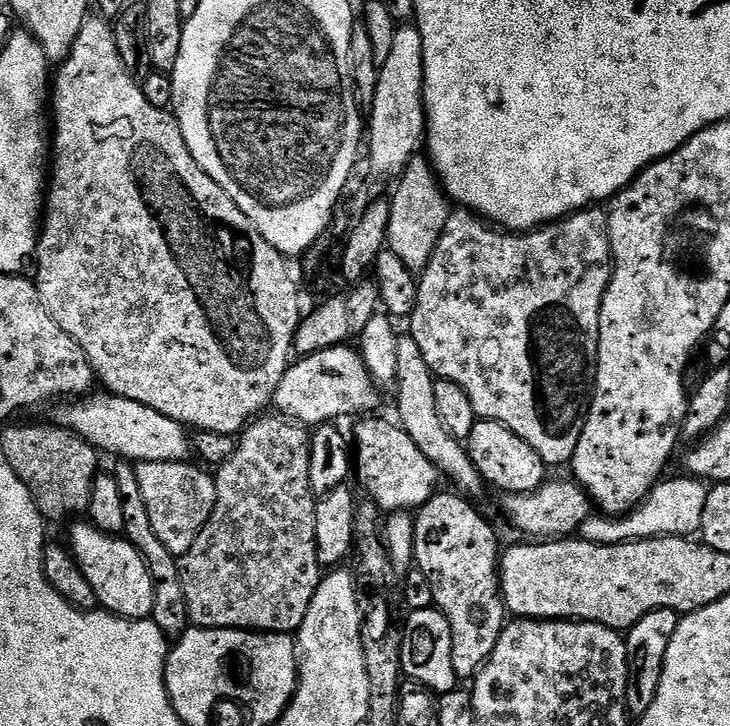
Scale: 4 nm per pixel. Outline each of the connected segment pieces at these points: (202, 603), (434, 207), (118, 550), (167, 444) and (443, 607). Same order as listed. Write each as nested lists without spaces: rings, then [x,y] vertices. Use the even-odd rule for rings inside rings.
[[[279,414],[261,415],[243,429],[234,454],[215,469],[216,505],[194,546],[179,557],[189,621],[197,628],[242,628],[254,632],[300,631],[322,579],[314,514],[317,497],[310,486],[309,429]]]
[[[417,154],[412,157],[404,173],[395,181],[396,189],[390,195],[390,226],[388,227],[387,251],[398,254],[398,258],[413,274],[423,272],[424,267],[430,262],[434,250],[438,246],[438,238],[442,238],[442,230],[446,230],[446,222],[450,215],[450,201],[444,185],[432,167],[432,161],[427,155]]]
[[[91,522],[83,523],[72,528],[70,551],[90,586],[94,586],[99,607],[125,620],[149,619],[154,610],[154,582],[140,551],[127,538],[103,532]]]
[[[88,394],[83,398],[72,398],[67,402],[55,405],[55,423],[61,428],[69,428],[83,436],[86,443],[101,453],[113,452],[128,462],[174,462],[175,460],[187,461],[190,454],[190,432],[185,425],[179,424],[174,418],[166,418],[166,414],[158,414],[158,410],[150,410],[142,402],[134,402],[130,398],[122,398],[111,394],[96,396]]]
[[[441,491],[439,494],[431,496],[425,504],[422,505],[420,509],[415,513],[414,523],[416,529],[414,530],[414,564],[419,571],[422,571],[426,574],[426,578],[430,578],[430,586],[434,590],[434,605],[439,608],[440,612],[447,620],[450,622],[450,638],[452,639],[452,657],[454,658],[454,670],[456,671],[457,677],[464,678],[464,676],[468,676],[468,678],[475,677],[476,673],[480,671],[481,668],[484,667],[485,662],[490,658],[490,654],[494,654],[494,646],[498,646],[498,638],[502,634],[502,630],[504,629],[504,625],[506,623],[506,609],[504,606],[504,598],[500,595],[500,558],[502,555],[502,544],[499,544],[496,541],[496,532],[494,529],[488,525],[488,520],[483,516],[482,513],[479,512],[478,509],[475,508],[473,501],[471,499],[465,498],[463,495],[455,494],[456,496],[451,496],[450,493]]]

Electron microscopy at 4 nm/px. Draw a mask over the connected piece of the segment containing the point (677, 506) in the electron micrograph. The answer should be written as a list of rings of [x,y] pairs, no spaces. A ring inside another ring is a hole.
[[[688,474],[679,475],[674,477],[673,480],[661,479],[656,487],[649,492],[647,500],[642,501],[639,506],[624,513],[623,516],[606,516],[603,514],[589,516],[586,522],[582,522],[578,533],[579,539],[595,544],[633,544],[636,540],[653,540],[659,536],[695,537],[702,526],[702,510],[706,510],[709,485],[703,479],[693,478]]]

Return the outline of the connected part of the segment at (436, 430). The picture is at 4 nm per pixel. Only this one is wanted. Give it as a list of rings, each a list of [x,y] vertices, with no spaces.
[[[410,334],[399,337],[398,342],[398,370],[394,391],[396,390],[396,412],[400,427],[414,438],[414,446],[430,458],[430,462],[439,469],[441,475],[453,480],[457,484],[459,491],[465,497],[477,498],[486,491],[484,479],[478,474],[478,470],[472,465],[472,460],[468,456],[468,449],[461,441],[456,440],[448,433],[442,418],[438,418],[438,405],[434,399],[434,386],[437,377],[426,366],[426,358],[422,358],[422,350],[418,350],[418,342]]]

